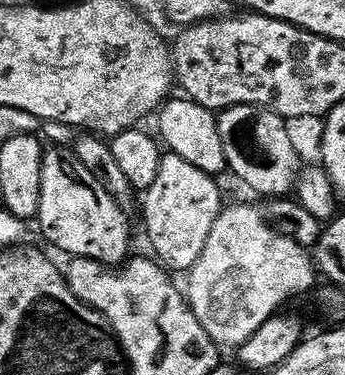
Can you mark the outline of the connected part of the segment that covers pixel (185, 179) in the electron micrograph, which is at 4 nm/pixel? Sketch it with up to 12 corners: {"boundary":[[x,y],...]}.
{"boundary":[[167,150],[142,193],[154,259],[186,273],[221,207],[216,177]]}

